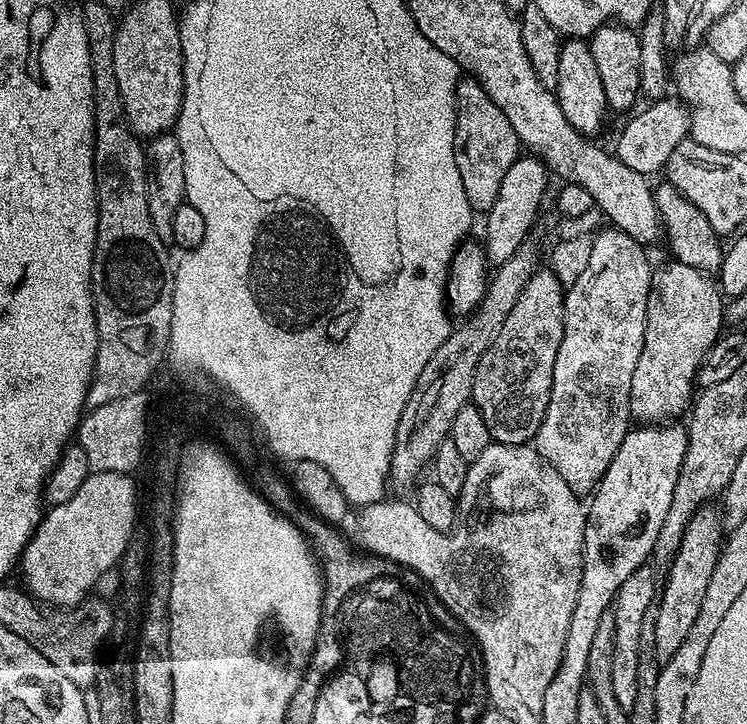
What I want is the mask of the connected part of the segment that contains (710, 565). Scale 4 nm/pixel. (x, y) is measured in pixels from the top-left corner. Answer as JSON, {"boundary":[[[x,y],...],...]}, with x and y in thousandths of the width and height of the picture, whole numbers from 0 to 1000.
{"boundary":[[[953,699],[938,700],[922,718],[913,738],[912,753],[898,775],[892,780],[894,802],[888,802],[881,818],[880,854],[877,855],[877,896],[880,909],[894,912],[913,892],[918,874],[929,866],[929,854],[934,854],[934,841],[940,837],[940,825],[945,820],[945,804],[956,793],[956,782],[964,769],[967,747],[972,736],[967,728],[967,713]]]}

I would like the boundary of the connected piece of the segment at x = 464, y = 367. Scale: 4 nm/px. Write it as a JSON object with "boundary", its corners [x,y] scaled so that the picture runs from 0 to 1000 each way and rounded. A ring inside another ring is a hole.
{"boundary":[[[701,331],[699,340],[693,340],[693,345],[688,345],[688,351],[683,351],[683,356],[677,356],[677,362],[672,362],[657,377],[648,410],[636,428],[616,446],[618,449],[606,452],[597,472],[581,483],[565,517],[560,517],[560,528],[544,555],[544,566],[538,566],[533,599],[527,599],[527,622],[519,651],[519,674],[526,686],[545,686],[545,680],[548,684],[558,673],[564,662],[562,651],[580,640],[580,631],[601,601],[613,566],[631,554],[635,511],[645,489],[651,489],[656,472],[661,472],[667,456],[672,456],[672,445],[677,445],[677,438],[688,417],[693,417],[693,406],[699,406],[704,390],[710,390],[712,380],[724,369],[723,343],[715,331]]]}

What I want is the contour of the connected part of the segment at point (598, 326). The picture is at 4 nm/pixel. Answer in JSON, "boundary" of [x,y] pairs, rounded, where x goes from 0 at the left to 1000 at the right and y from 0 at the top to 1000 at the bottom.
{"boundary":[[[809,312],[791,327],[790,356],[784,373],[755,405],[755,454],[752,478],[747,478],[747,494],[742,494],[742,522],[736,539],[736,555],[726,577],[715,617],[723,634],[782,688],[798,678],[798,669],[811,655],[822,627],[833,616],[843,594],[843,522],[849,522],[849,506],[854,506],[854,489],[859,489],[859,472],[865,456],[865,417],[870,406],[874,366],[867,366],[863,338],[857,337],[831,315]]]}

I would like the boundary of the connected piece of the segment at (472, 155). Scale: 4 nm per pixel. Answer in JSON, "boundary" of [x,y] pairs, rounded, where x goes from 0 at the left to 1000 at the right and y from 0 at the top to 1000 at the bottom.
{"boundary":[[[631,108],[617,109],[610,122],[610,173],[608,174],[608,224],[613,224],[613,240],[618,240],[618,262],[624,262],[624,279],[629,279],[633,294],[651,296],[661,285],[661,273],[667,273],[667,262],[672,257],[672,246],[677,246],[677,235],[691,217],[697,214],[699,200],[693,185],[688,185],[688,174],[667,146],[661,146],[661,135],[651,130],[651,124],[640,112]]]}

